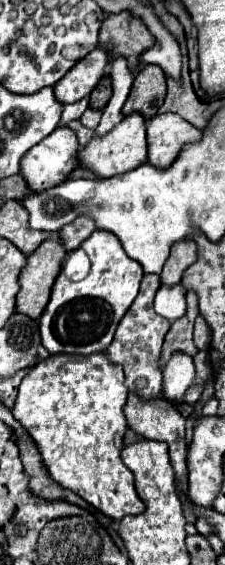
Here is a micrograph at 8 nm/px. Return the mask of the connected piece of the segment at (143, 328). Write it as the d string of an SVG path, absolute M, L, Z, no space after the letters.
M145 275L141 281L141 289L125 317L121 319L113 343L107 349L107 355L113 363L121 363L125 371L125 385L131 393L153 399L161 393L161 371L159 371L159 357L161 357L161 345L163 339L171 327L171 323L163 317L159 317L153 309L153 299L159 289L161 281L157 275Z

